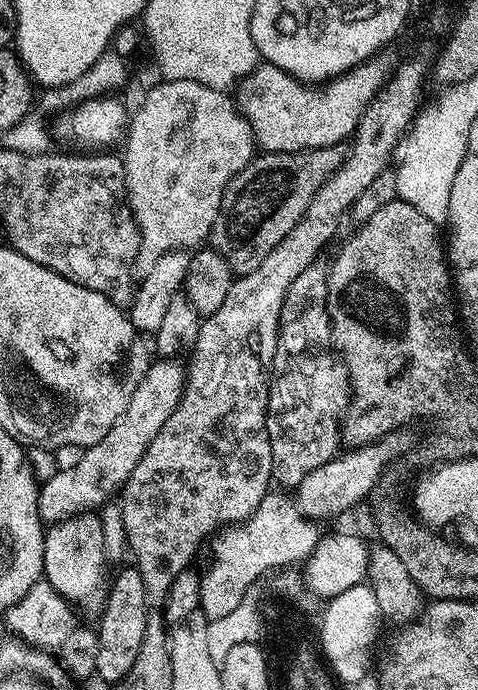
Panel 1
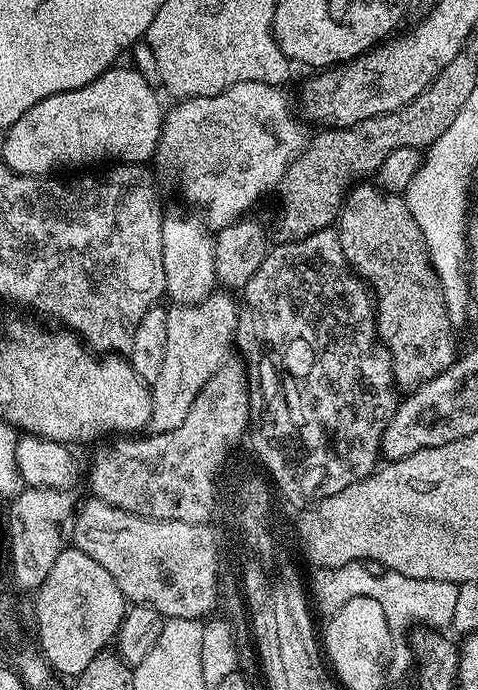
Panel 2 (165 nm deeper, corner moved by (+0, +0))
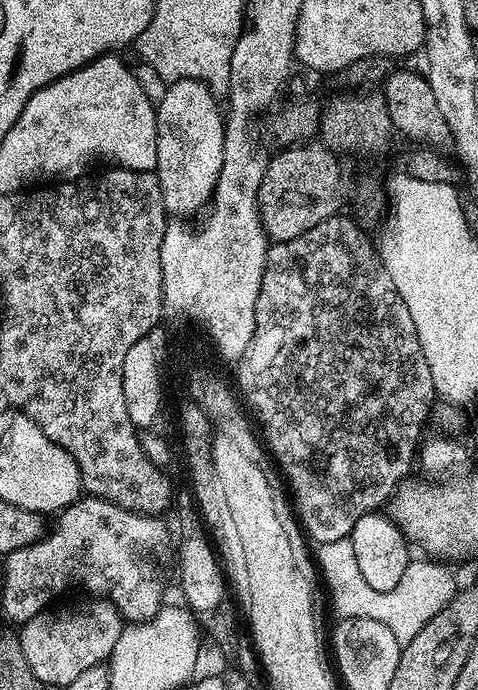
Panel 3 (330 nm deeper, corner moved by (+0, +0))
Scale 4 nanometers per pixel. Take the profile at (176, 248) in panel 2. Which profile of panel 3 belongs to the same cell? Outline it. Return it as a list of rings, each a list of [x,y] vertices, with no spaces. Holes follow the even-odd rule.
[[[174,80],[167,85],[162,99],[155,103],[158,158],[154,171],[164,195],[164,210],[169,217],[188,218],[195,208],[203,209],[211,201],[218,176],[222,174],[226,116],[222,111],[221,101],[219,104],[216,96],[217,93],[203,80]]]

